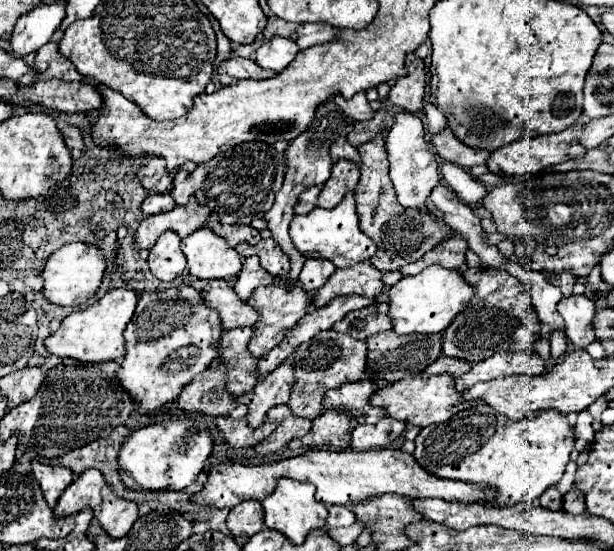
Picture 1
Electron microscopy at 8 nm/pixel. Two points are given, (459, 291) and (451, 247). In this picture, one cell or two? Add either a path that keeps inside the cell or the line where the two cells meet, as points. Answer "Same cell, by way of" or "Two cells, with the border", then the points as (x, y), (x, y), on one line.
Two cells, with the border (403, 275), (415, 276), (416, 274), (422, 272), (424, 268), (430, 267), (432, 264), (441, 264), (443, 267), (451, 269), (463, 269)

